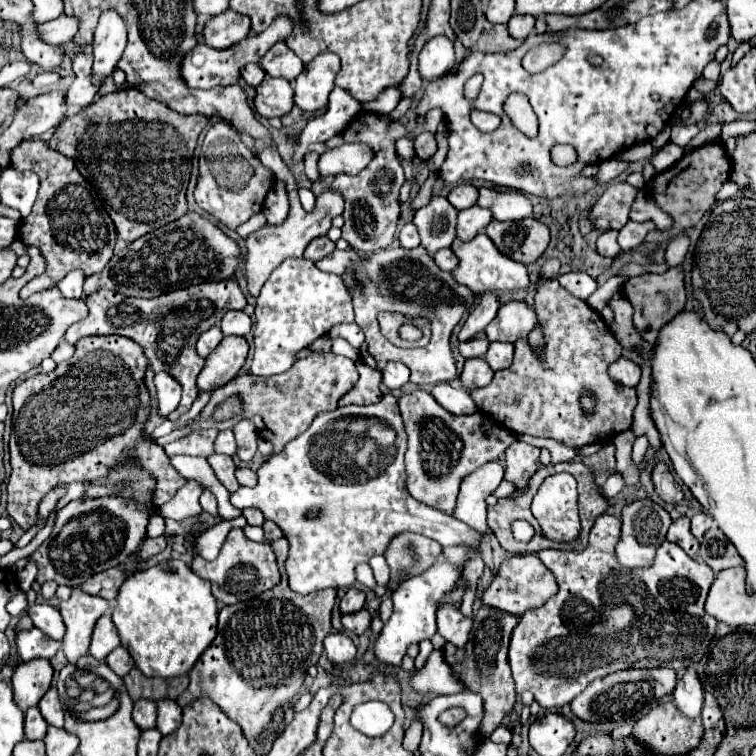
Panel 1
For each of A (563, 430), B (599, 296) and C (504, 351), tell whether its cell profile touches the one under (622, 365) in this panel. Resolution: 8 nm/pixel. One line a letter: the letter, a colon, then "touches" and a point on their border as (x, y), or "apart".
A: touches (613, 379)
B: apart
C: apart

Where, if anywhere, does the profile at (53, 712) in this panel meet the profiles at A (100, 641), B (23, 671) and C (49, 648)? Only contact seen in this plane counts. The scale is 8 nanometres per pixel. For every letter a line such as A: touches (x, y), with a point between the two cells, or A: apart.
A: apart
B: touches (43, 696)
C: apart

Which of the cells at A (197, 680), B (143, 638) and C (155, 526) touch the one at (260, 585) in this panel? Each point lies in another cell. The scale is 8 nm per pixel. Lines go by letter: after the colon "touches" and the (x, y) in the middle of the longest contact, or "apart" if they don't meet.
A: touches (270, 588)
B: touches (210, 585)
C: apart

